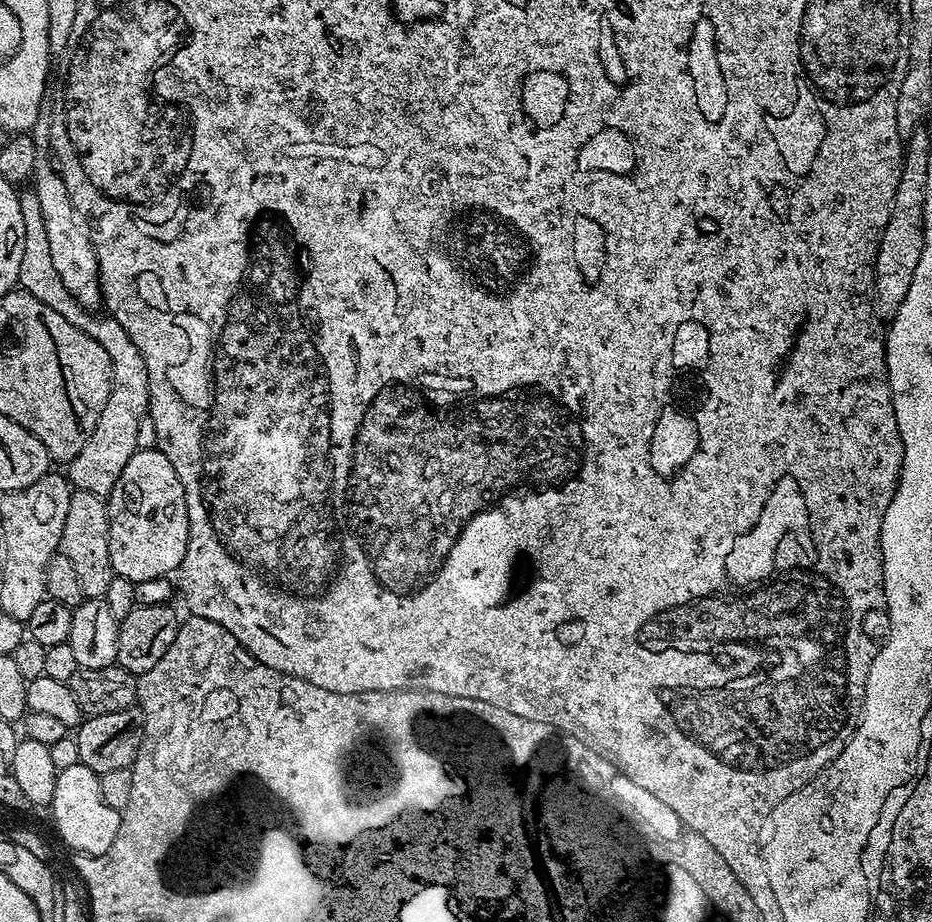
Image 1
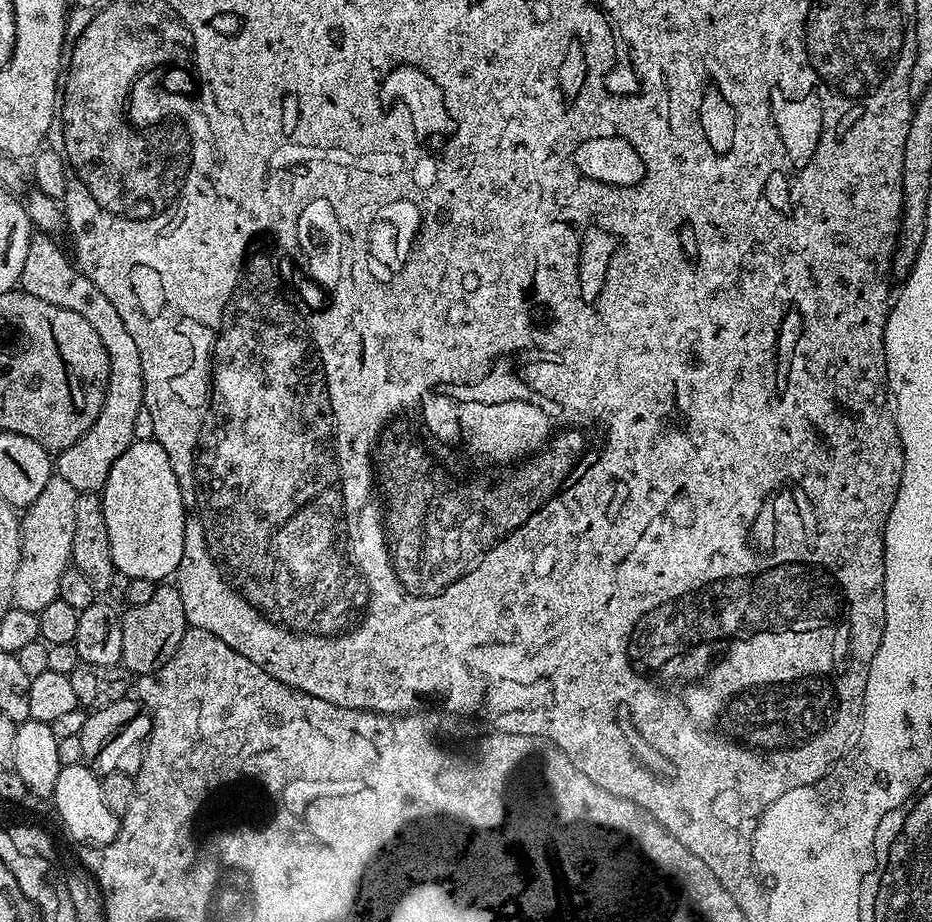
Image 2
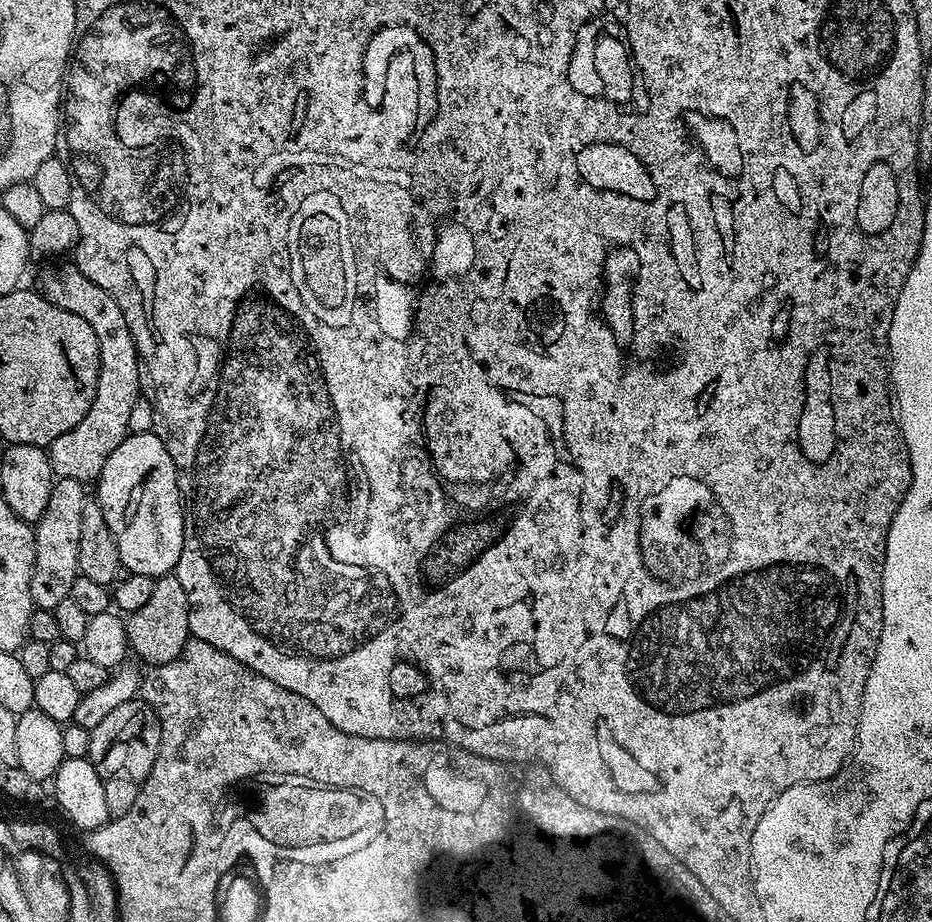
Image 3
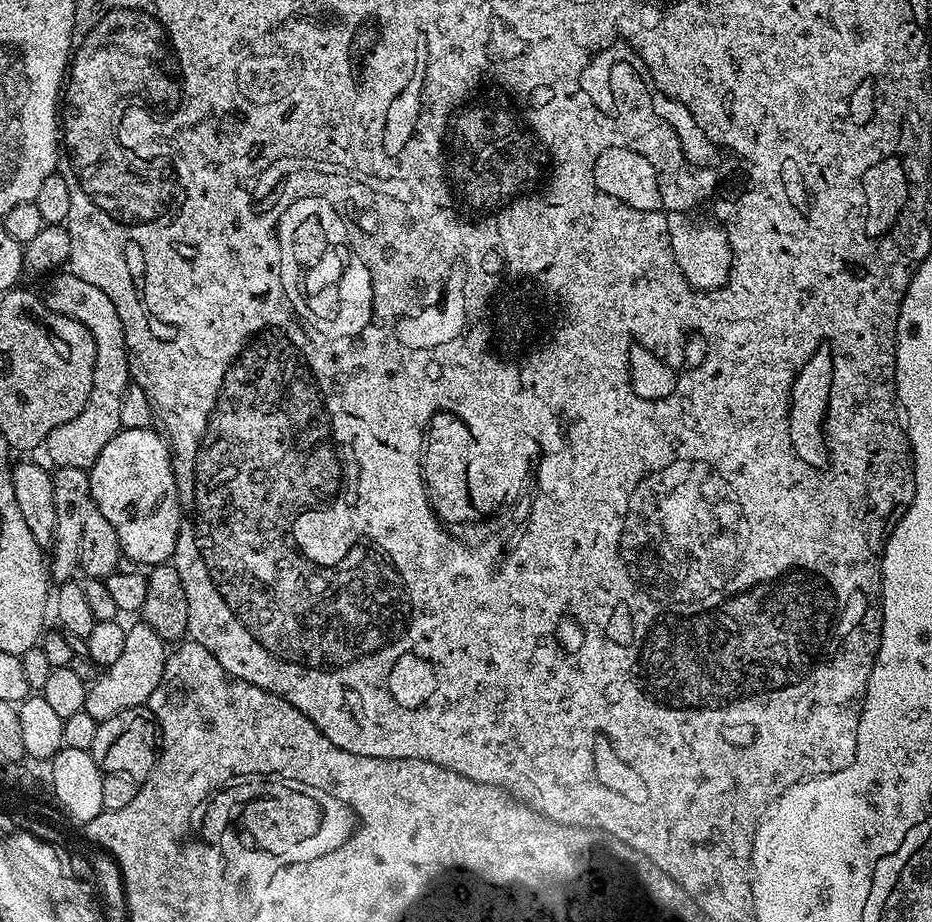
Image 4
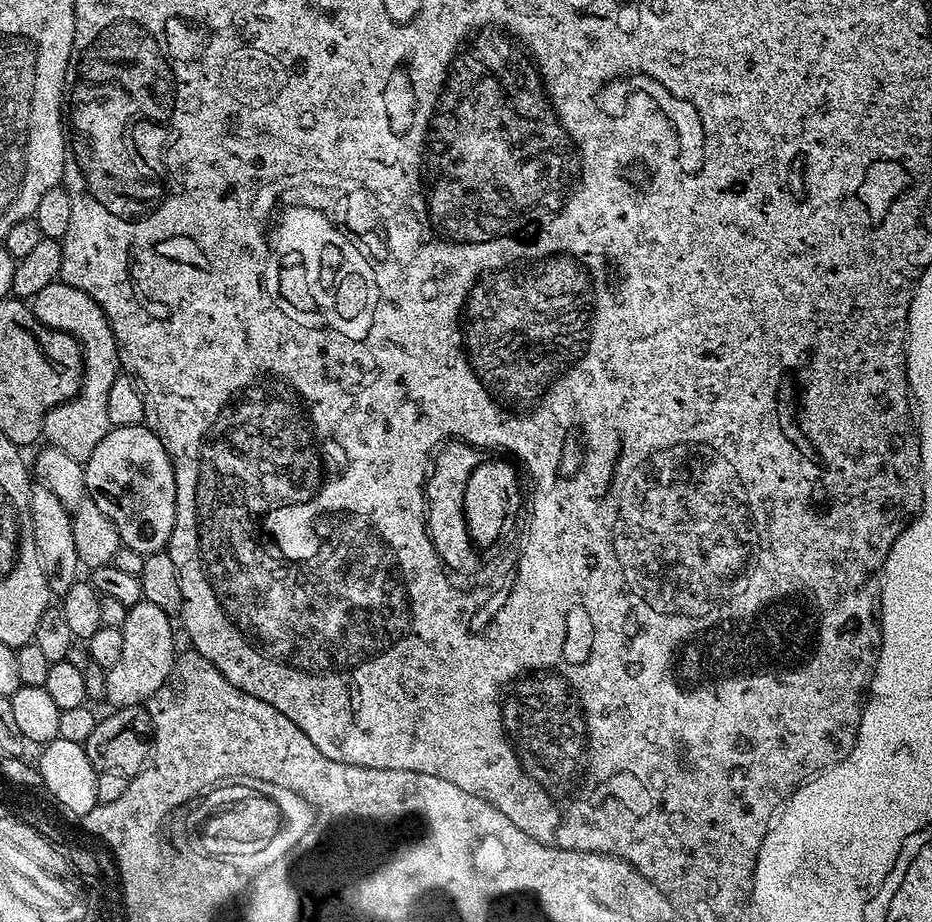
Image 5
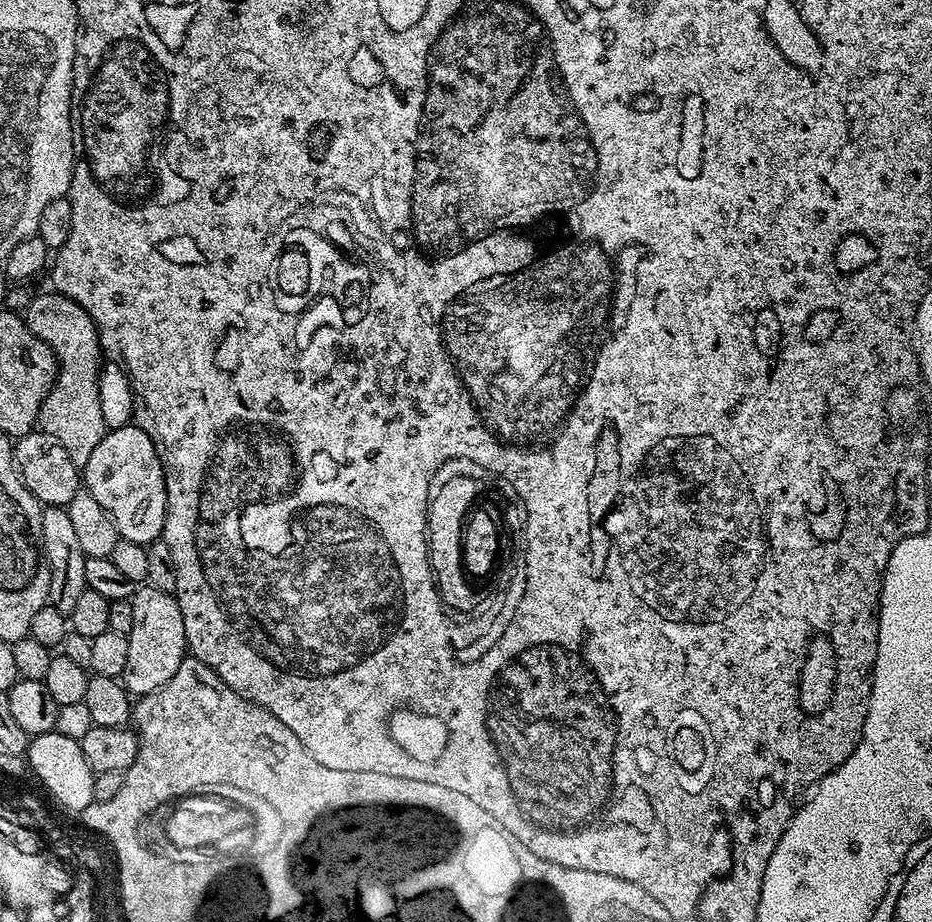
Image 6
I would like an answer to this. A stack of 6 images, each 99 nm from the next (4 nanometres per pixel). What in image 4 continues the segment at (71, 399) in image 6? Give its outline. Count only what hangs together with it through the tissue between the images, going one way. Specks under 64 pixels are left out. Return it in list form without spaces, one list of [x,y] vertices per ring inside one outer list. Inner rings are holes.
[[[70,270],[57,271],[48,281],[49,284],[45,286],[44,292],[42,291],[44,305],[58,314],[66,314],[82,322],[82,326],[90,330],[90,338],[94,338],[96,357],[94,382],[90,386],[90,398],[82,414],[78,414],[78,418],[70,418],[70,422],[62,422],[62,426],[55,430],[50,430],[42,448],[43,451],[48,451],[48,456],[56,468],[74,466],[87,470],[96,461],[98,454],[102,454],[106,442],[110,442],[110,438],[114,438],[114,434],[121,429],[122,398],[130,383],[128,343],[122,330],[122,318],[118,318],[118,310],[114,310],[114,302],[110,302],[110,298],[102,290],[98,290],[94,282],[86,282]]]

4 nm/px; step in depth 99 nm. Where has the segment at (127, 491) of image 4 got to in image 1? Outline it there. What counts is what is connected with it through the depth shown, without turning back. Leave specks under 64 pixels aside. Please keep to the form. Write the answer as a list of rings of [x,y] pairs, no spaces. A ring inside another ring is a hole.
[[[142,448],[126,462],[122,478],[106,498],[110,562],[117,576],[141,584],[150,578],[171,577],[179,569],[188,545],[186,494],[170,458],[156,448]]]

